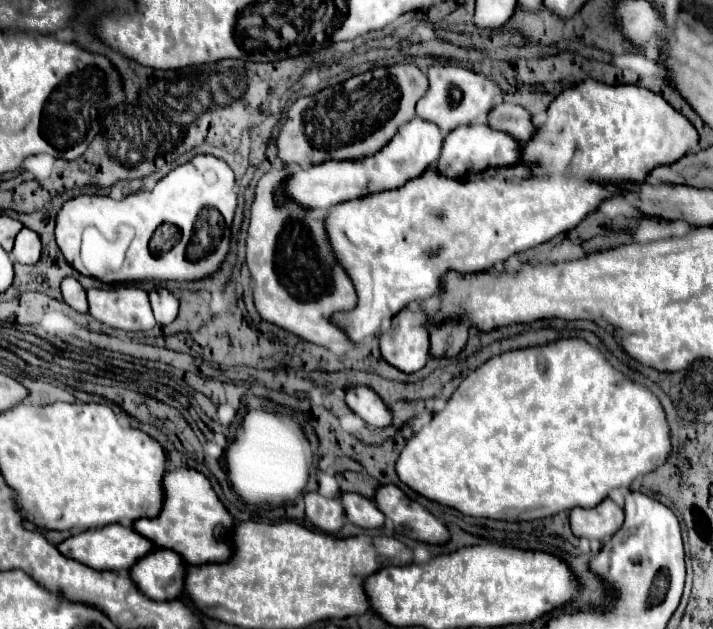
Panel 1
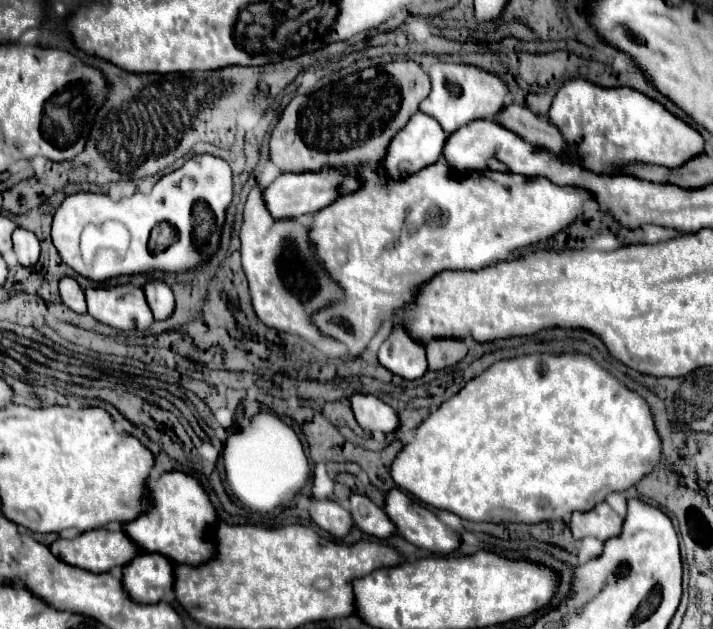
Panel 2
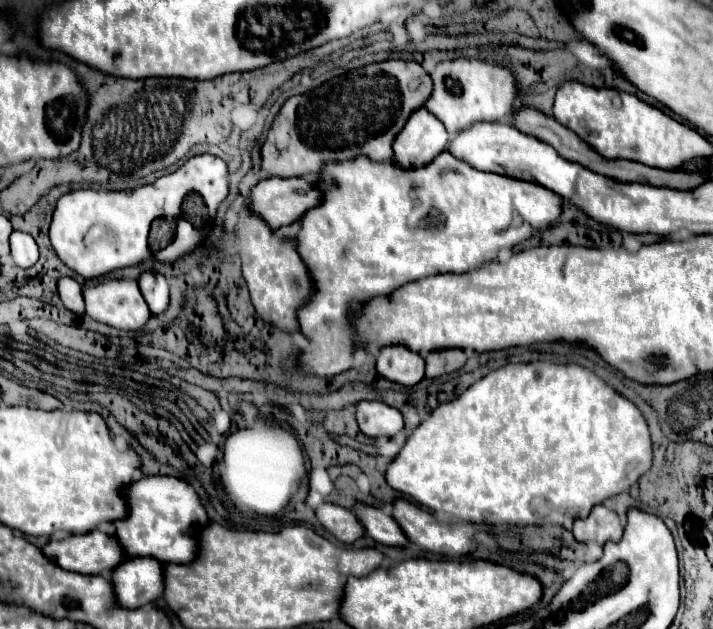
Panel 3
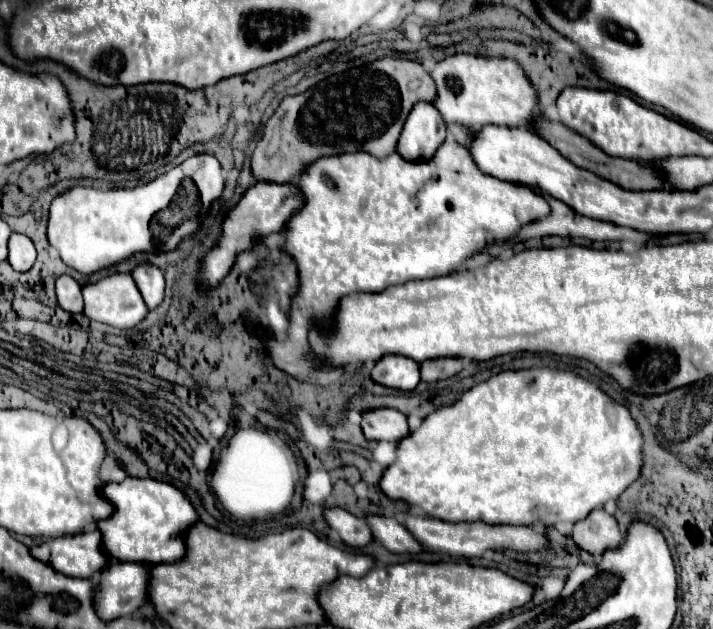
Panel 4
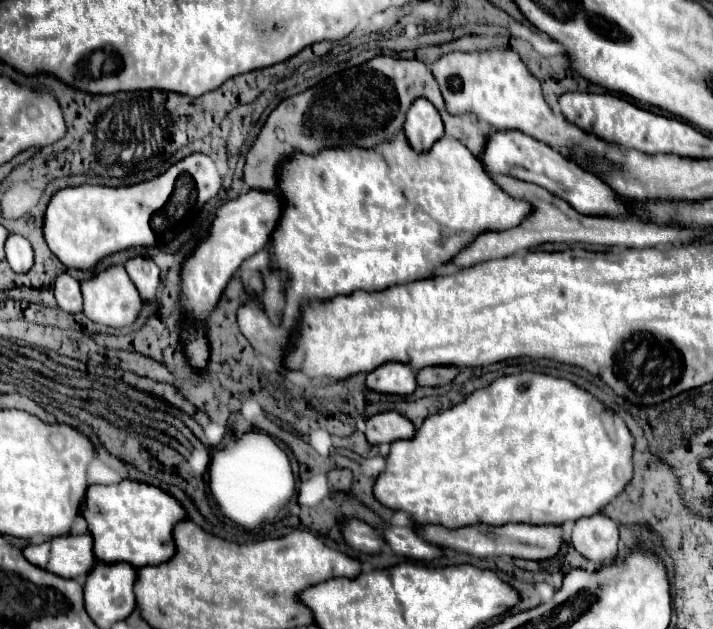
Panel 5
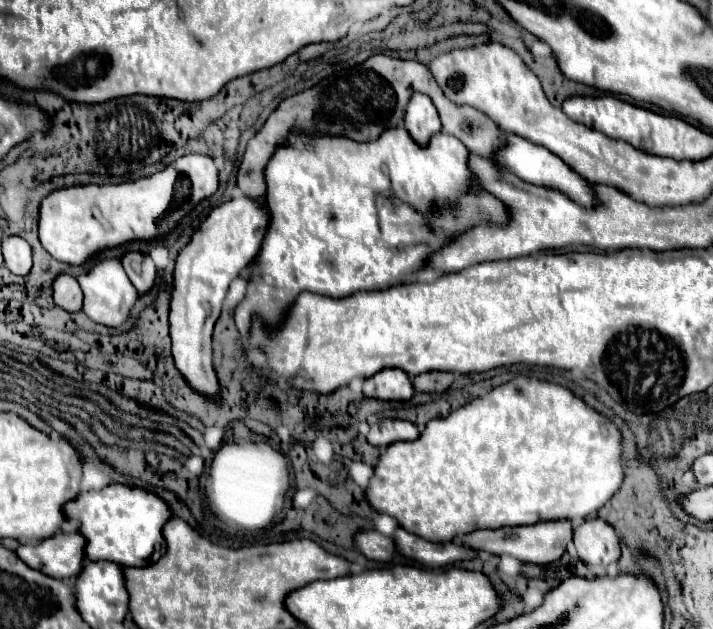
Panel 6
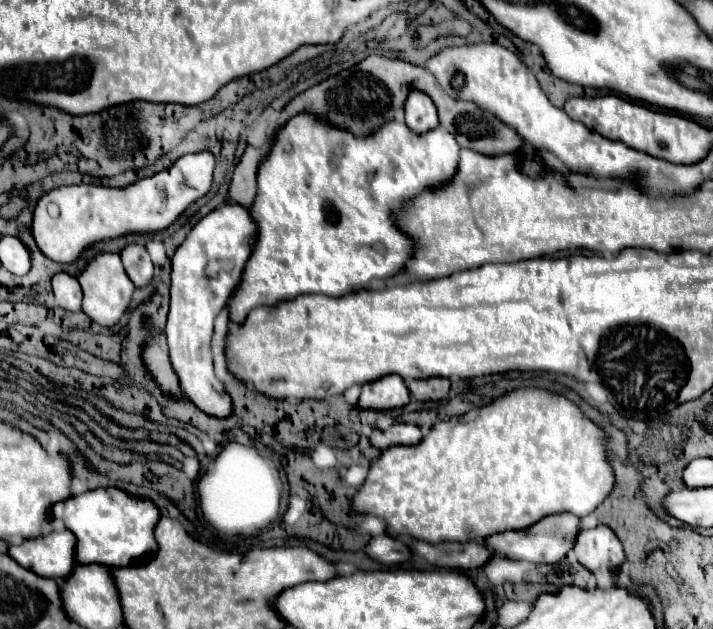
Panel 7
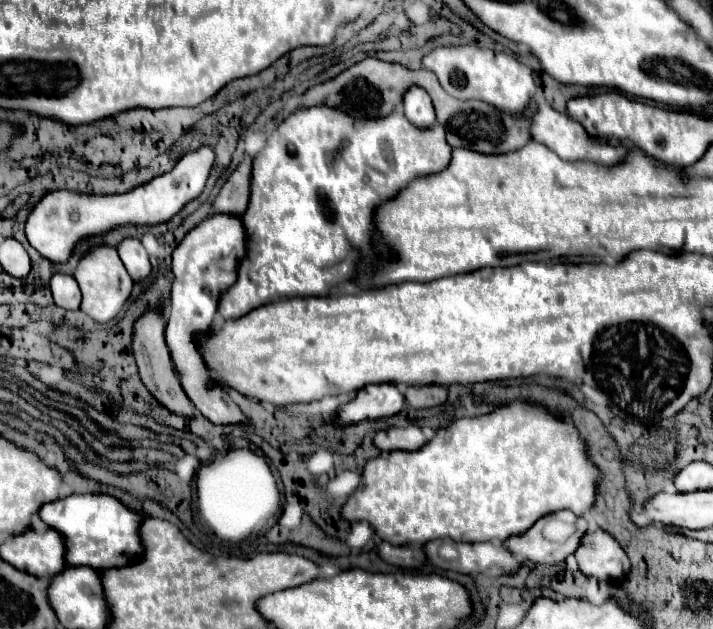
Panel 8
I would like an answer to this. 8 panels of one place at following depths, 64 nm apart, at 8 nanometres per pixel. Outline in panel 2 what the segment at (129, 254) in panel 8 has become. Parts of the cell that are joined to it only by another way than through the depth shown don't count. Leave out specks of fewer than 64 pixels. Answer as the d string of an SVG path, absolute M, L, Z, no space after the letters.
M148 282L144 286L146 300L156 320L168 320L174 314L174 294L166 282Z

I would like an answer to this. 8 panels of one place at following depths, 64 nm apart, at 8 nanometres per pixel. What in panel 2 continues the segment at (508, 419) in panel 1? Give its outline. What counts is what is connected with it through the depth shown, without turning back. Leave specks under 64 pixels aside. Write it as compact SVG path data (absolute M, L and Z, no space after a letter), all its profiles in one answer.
M526 354L526 356L514 356L506 360L498 360L492 366L488 366L482 374L474 376L466 382L466 386L454 394L450 400L446 400L436 414L432 412L420 426L410 444L406 444L396 460L392 462L392 478L394 482L412 492L422 502L442 508L448 512L458 514L460 518L476 520L476 522L542 522L542 520L558 520L568 518L574 510L588 512L596 504L604 502L604 498L610 492L628 490L634 486L642 476L650 474L662 456L662 440L654 422L654 414L650 404L634 390L630 390L626 384L622 384L616 376L612 376L606 368L602 368L592 356L588 354Z

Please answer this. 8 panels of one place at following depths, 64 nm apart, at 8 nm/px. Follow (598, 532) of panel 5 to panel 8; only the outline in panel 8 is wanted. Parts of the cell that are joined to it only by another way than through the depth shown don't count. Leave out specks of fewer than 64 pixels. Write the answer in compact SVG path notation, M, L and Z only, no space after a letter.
M602 528L588 532L588 536L584 536L584 544L580 544L574 554L580 570L586 576L594 576L598 580L622 580L630 568L630 560L620 548L618 540L612 540L612 536L608 536L608 532Z

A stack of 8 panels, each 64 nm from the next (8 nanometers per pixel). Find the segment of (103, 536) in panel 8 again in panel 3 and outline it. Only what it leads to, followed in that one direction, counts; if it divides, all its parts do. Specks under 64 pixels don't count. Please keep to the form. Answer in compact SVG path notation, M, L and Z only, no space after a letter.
M142 476L126 488L128 518L116 520L116 536L128 558L152 556L162 564L188 564L196 558L196 530L208 524L206 510L190 482L176 476Z

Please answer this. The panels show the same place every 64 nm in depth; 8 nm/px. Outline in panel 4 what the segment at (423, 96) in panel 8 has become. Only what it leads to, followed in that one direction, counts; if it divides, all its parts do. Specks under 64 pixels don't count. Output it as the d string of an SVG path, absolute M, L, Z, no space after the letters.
M418 102L404 124L396 152L408 162L416 162L432 158L444 140L446 124L438 110L430 102Z

